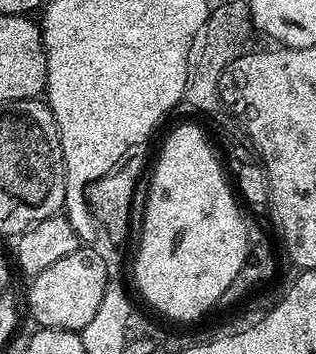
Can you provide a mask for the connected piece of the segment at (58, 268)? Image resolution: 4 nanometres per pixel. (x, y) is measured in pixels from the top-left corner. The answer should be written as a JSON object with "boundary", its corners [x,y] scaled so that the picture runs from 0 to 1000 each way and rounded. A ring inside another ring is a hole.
{"boundary":[[[250,695],[190,729],[152,763],[127,763],[92,794],[95,816],[82,825],[82,859],[95,867],[104,912],[120,927],[174,927],[256,941],[278,910],[304,887],[316,853],[329,842],[335,805],[348,799],[354,771],[335,760],[335,734],[310,712],[294,712],[285,695]]]}

